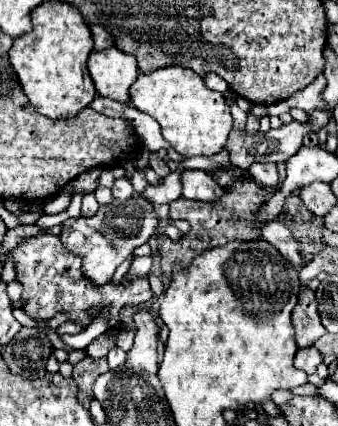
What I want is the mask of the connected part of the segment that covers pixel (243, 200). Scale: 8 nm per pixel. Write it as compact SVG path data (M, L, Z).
M250 178L250 182L238 182L238 186L234 186L234 190L226 192L222 200L214 202L214 204L206 204L206 202L194 202L194 200L186 200L186 198L178 198L170 204L170 216L174 220L188 220L192 222L192 232L184 234L178 242L172 242L168 236L158 236L158 252L162 258L162 270L166 274L172 274L172 266L176 262L180 262L182 266L190 264L190 258L202 254L208 248L214 246L224 246L226 242L232 240L250 240L250 238L258 238L258 226L262 224L254 224L250 222L250 218L256 214L256 210L264 204L264 190Z

